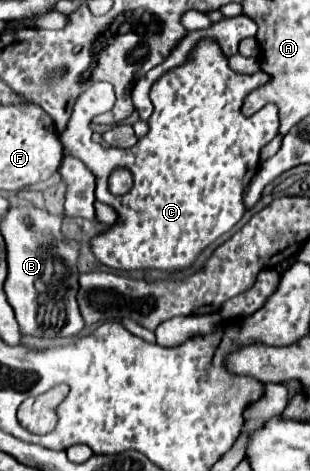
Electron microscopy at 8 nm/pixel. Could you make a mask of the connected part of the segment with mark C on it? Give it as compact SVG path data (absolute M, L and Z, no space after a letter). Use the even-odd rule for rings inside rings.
M201 40L199 46L195 48L195 52L191 54L191 58L189 58L187 64L183 64L183 66L179 66L179 68L167 72L161 80L157 80L157 82L153 84L153 88L151 88L151 102L153 102L153 106L155 106L155 112L153 112L153 116L149 118L149 128L151 128L151 130L149 130L147 136L143 136L143 138L141 138L133 148L129 148L129 150L103 148L101 144L97 144L97 142L91 140L91 128L89 128L89 124L81 124L81 122L79 122L82 120L91 122L95 116L110 111L113 108L116 101L113 86L107 82L96 82L87 88L87 92L83 92L83 94L77 98L75 106L73 106L73 114L71 114L71 118L69 118L69 124L67 124L65 132L61 134L61 142L63 142L65 148L71 150L71 154L73 154L75 158L79 158L79 160L97 176L97 192L95 192L97 200L101 200L101 202L113 206L113 208L119 212L119 224L115 224L111 230L107 230L105 234L101 234L101 236L97 236L97 238L91 240L93 254L95 254L95 258L97 258L101 264L111 266L111 268L115 268L115 270L147 270L147 268L177 270L177 268L187 268L187 266L203 252L205 246L209 246L209 244L211 244L213 240L217 240L219 236L227 234L227 232L241 220L241 216L245 214L243 190L245 190L245 186L251 182L251 178L255 176L255 172L257 172L257 168L259 168L259 152L261 152L261 148L277 136L277 128L279 128L278 109L274 104L265 105L259 112L255 112L255 114L249 116L249 118L241 114L241 106L243 106L245 96L247 96L253 88L263 86L267 80L269 80L269 76L263 74L263 72L255 72L255 74L237 74L237 72L233 72L233 70L229 68L229 64L227 64L227 58L219 52L219 46L217 46L213 40ZM117 166L129 168L131 174L133 174L133 178L135 178L133 188L131 188L127 194L123 194L123 196L113 196L113 194L109 192L109 188L107 188L107 178L109 178L109 174L113 172L113 168L117 168Z

